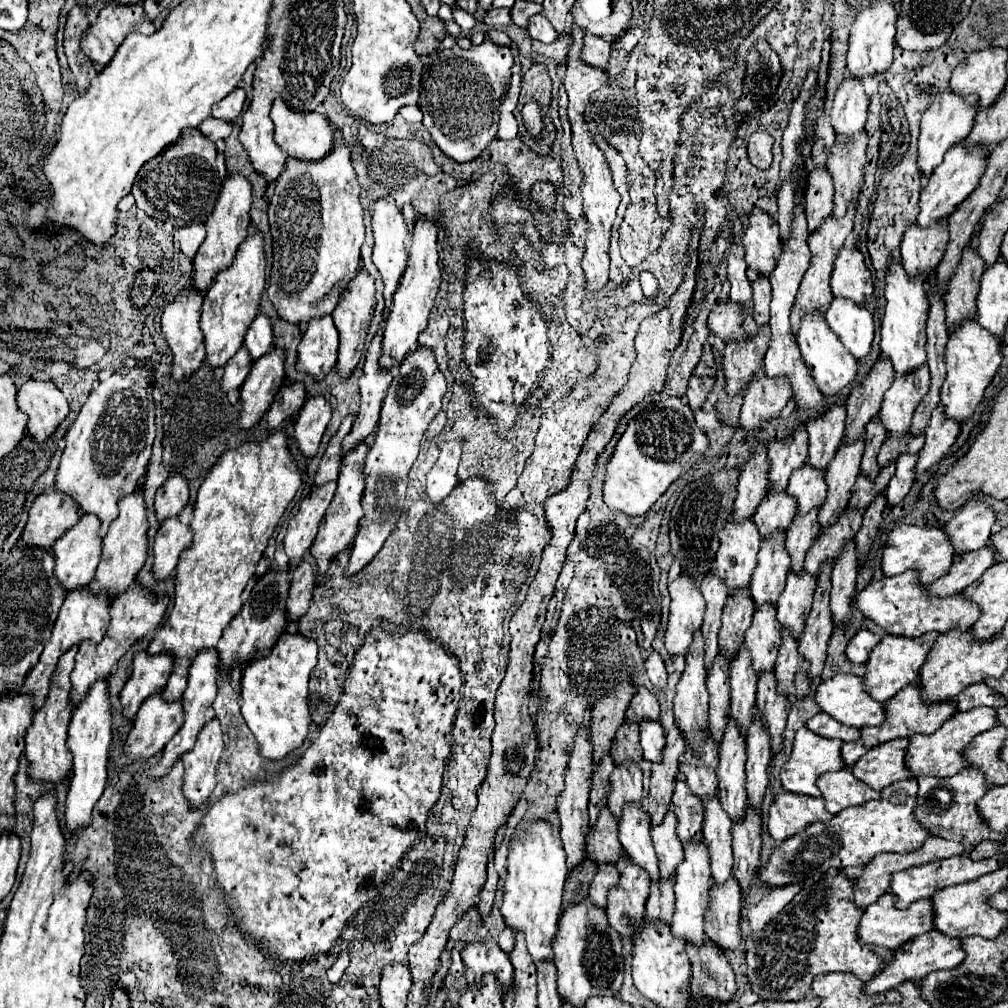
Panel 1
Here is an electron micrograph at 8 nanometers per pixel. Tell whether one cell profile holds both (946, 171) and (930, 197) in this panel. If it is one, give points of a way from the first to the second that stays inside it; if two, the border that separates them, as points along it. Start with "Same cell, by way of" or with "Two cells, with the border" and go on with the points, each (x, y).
Same cell, by way of (939, 193)

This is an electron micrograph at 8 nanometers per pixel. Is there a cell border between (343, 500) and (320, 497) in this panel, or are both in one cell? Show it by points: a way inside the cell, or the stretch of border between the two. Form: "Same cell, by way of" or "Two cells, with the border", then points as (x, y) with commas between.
Two cells, with the border (309, 552), (317, 537), (321, 520), (325, 517), (325, 512), (335, 495), (336, 481)

